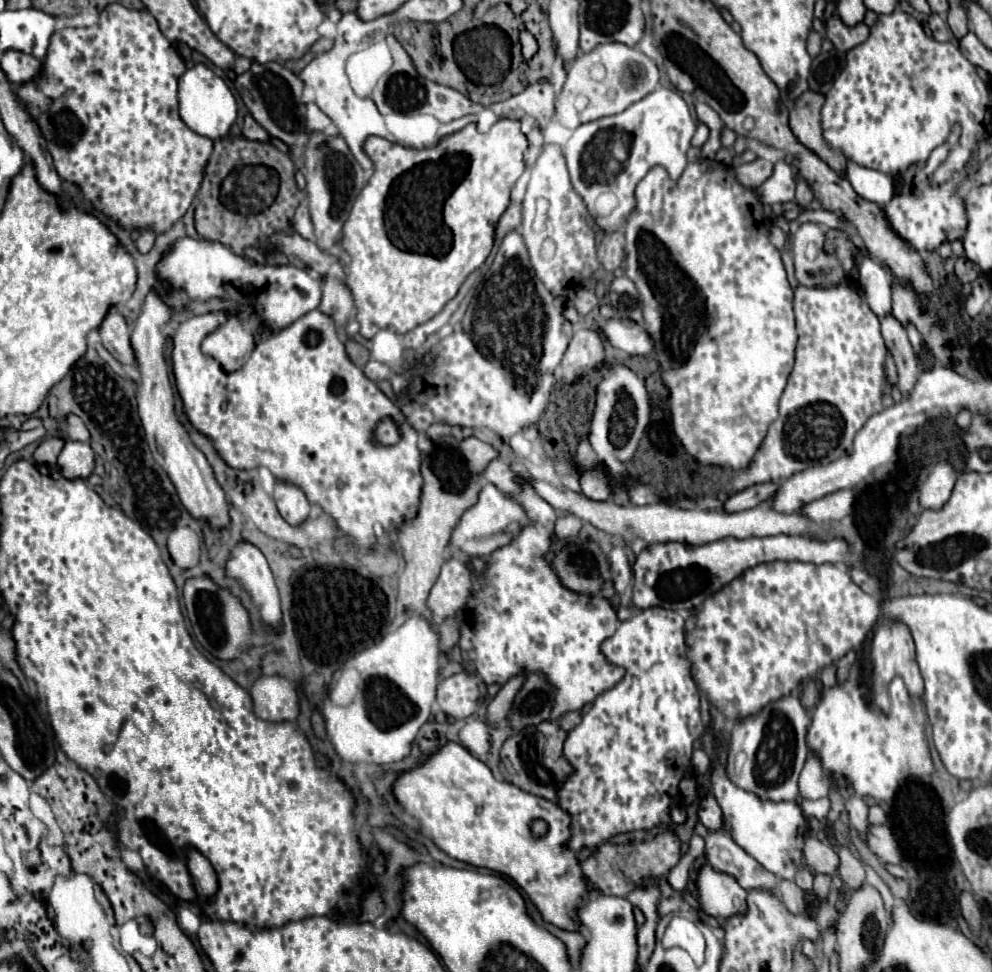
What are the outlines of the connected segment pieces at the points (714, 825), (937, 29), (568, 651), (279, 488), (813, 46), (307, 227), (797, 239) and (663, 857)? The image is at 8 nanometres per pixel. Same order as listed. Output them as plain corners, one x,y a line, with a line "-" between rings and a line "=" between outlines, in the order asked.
711,794
701,800
701,804
699,804
699,818
701,818
703,826
709,832
723,830
723,812
721,812
717,800
=
929,14
929,28
931,28
935,40
939,40
939,42
949,40
949,26
939,14
=
517,478
517,486
519,486
519,492
513,494
511,498
517,500
521,508
525,508
529,524
521,528
521,532
507,546
497,548
487,556
485,560
487,568
481,576
481,586
471,596
471,602
465,606
465,610
461,612
459,648
467,668
475,676
479,676
485,684
503,686
509,678
517,676
519,672
527,672
527,674
541,672
557,692
555,706
549,716
549,720
557,720
565,712
581,710
583,706
591,704
601,692
613,688
623,678
625,670
609,664
599,650
601,642
613,636
613,632
619,626
619,620
609,600
601,598
599,594
589,596
589,594
569,592
569,588
565,588
557,580
557,572
553,572
553,568
549,568
549,562
545,560
545,554
549,552
549,546
551,546
557,512
549,502
541,500
541,496
533,492
533,486
527,484
523,478
=
275,482
275,504
281,512
281,516
291,524
291,526
301,526
311,512
311,504
305,498
303,490
287,484
287,482
=
815,30
809,32
809,38
807,38
807,52
811,54
811,58
815,58
815,56
821,52
821,40
823,40
823,36
821,36
819,32
815,32
=
303,200
293,216
293,228
307,240
313,240
313,224
309,218
309,210
307,210
307,202
=
803,224
791,238
795,278
803,286
833,286
845,282
845,270
835,254
823,252
825,228
=
661,832
649,842
637,842
627,846
615,846
615,844
601,844
593,856
589,856
583,864
583,876
589,888
601,892
601,894
613,894
613,896
627,896
635,886
645,884
645,878
661,878
665,876
681,858
681,842
671,832

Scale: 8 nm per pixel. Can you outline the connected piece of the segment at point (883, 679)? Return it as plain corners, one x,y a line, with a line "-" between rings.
885,622
877,628
873,640
871,640
871,662
873,662
873,702
881,712
889,712
889,696
887,696
887,684
893,678
903,678
909,696
913,702
923,698
923,678
919,674
919,666
915,660
915,644
909,634
909,628
897,622

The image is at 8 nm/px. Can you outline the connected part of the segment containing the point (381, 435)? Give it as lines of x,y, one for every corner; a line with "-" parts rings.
383,418
383,420
377,424
373,436
375,436
375,442
385,444
385,446
391,446
391,444
395,444
395,442
401,438
399,424
397,424
393,418

